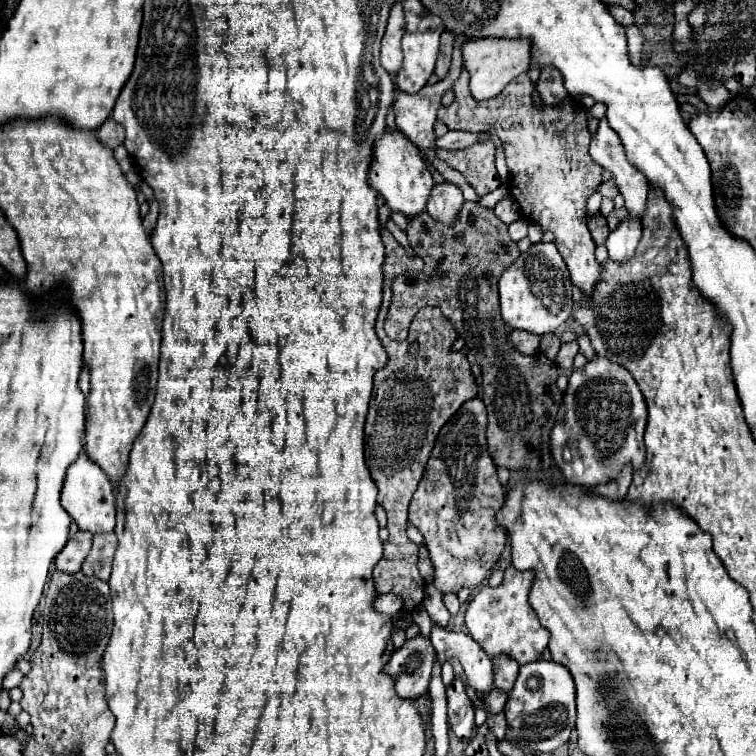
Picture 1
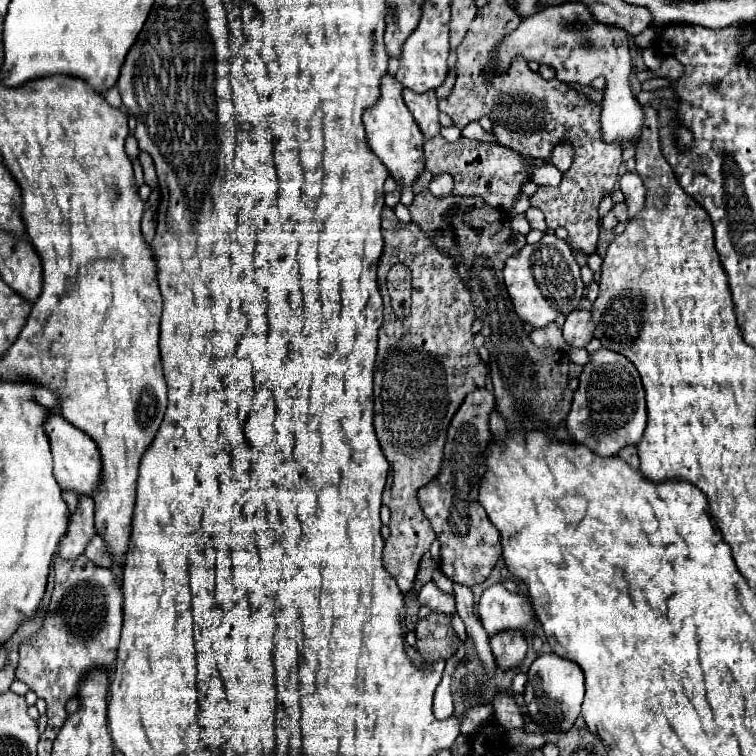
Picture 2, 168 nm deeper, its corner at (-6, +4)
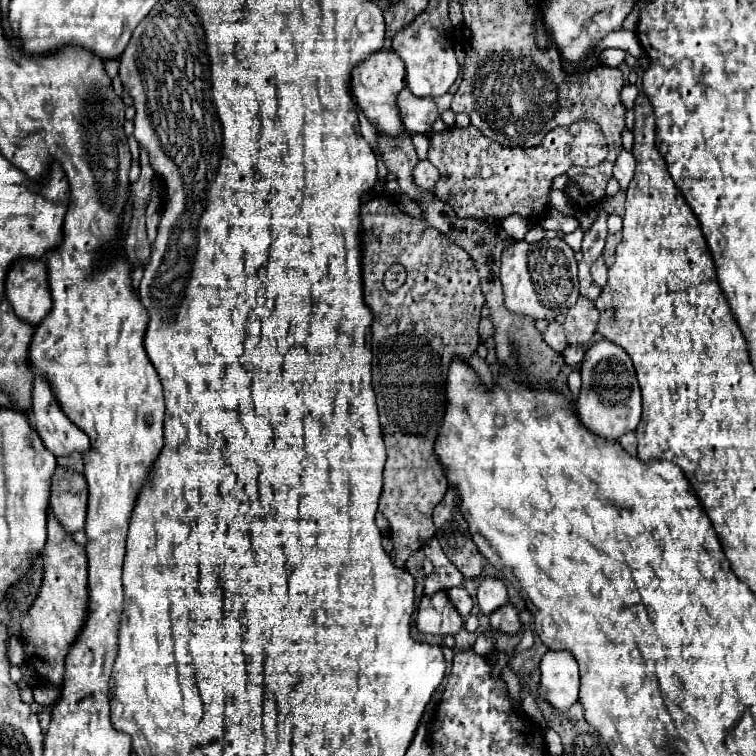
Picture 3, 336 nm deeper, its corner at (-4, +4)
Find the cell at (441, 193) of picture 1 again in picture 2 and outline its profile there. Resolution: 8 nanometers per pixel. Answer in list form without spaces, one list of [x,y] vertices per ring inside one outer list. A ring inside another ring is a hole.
[[[439,173],[439,175],[433,175],[431,183],[429,183],[429,191],[437,197],[441,195],[451,195],[451,189],[453,189],[453,177],[447,175],[447,173]]]

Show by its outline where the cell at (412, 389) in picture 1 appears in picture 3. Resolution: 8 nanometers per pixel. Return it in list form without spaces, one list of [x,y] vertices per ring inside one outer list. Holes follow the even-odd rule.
[[[375,197],[361,207],[363,219],[363,295],[365,303],[373,311],[371,335],[373,335],[373,389],[377,395],[379,419],[383,429],[383,439],[387,447],[387,463],[383,471],[383,495],[379,501],[379,511],[387,517],[391,525],[393,551],[391,559],[399,569],[405,569],[407,559],[421,549],[433,535],[433,507],[443,499],[449,481],[445,479],[445,469],[435,455],[435,441],[445,417],[445,381],[449,365],[453,359],[469,363],[475,349],[479,347],[479,315],[485,305],[479,277],[469,255],[447,239],[437,229],[425,225],[423,219],[409,217],[399,211],[397,203],[389,197]],[[401,263],[407,271],[405,285],[389,293],[383,287],[383,273],[393,265]]]

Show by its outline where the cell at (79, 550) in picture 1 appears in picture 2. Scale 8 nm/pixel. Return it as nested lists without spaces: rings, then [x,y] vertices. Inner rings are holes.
[[[81,497],[75,513],[69,517],[69,527],[59,543],[59,555],[63,559],[75,559],[85,551],[85,545],[95,535],[95,523],[93,523],[93,499]]]

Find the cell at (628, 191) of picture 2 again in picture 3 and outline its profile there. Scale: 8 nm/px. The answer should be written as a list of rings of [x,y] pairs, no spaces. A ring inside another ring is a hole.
[[[623,151],[623,153],[617,157],[615,169],[613,169],[613,177],[619,181],[621,191],[627,191],[629,183],[633,181],[633,175],[635,175],[635,157],[633,157],[631,153]]]

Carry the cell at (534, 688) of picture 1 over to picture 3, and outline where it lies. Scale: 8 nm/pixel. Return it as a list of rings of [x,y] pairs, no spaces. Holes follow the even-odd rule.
[[[547,651],[541,657],[539,697],[553,709],[567,711],[577,703],[579,665],[569,651]]]

